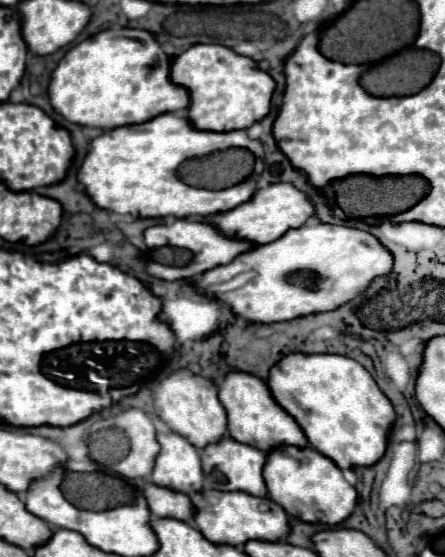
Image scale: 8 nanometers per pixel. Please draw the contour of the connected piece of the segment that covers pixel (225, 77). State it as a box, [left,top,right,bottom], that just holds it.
[170,44,274,132]

